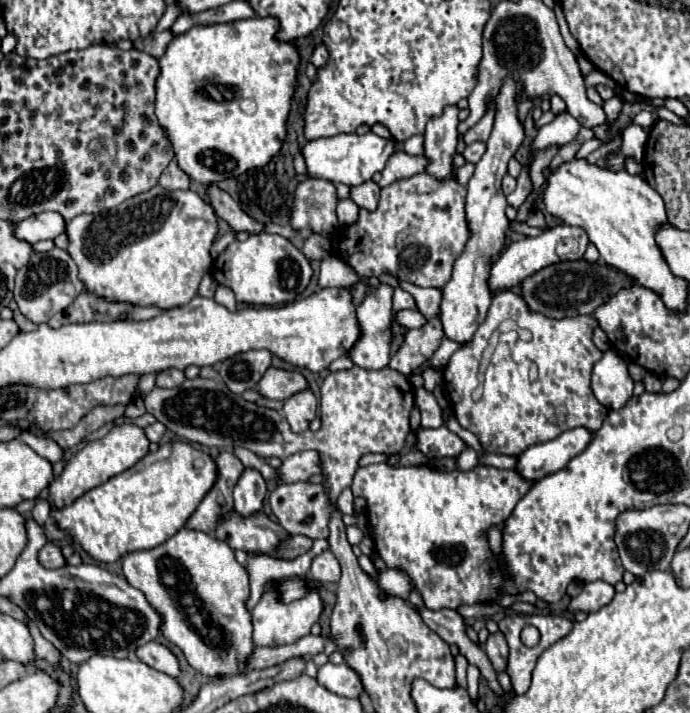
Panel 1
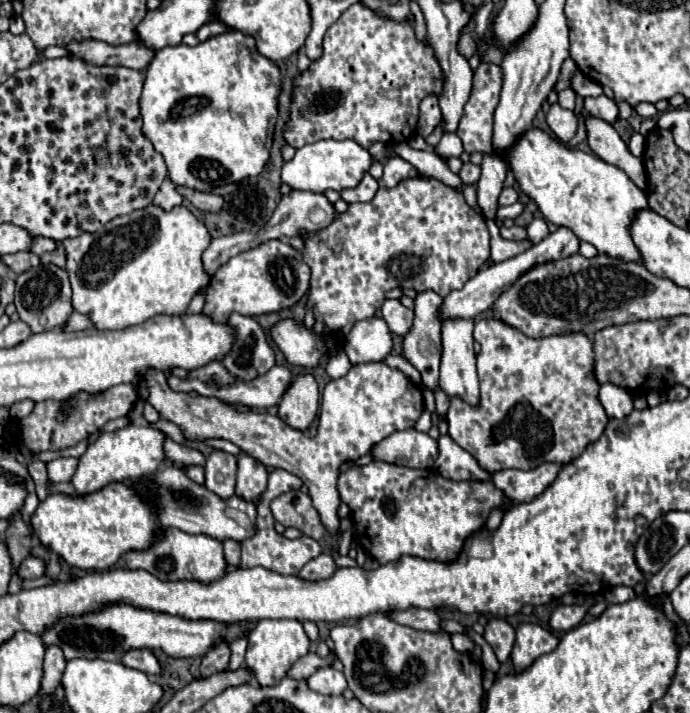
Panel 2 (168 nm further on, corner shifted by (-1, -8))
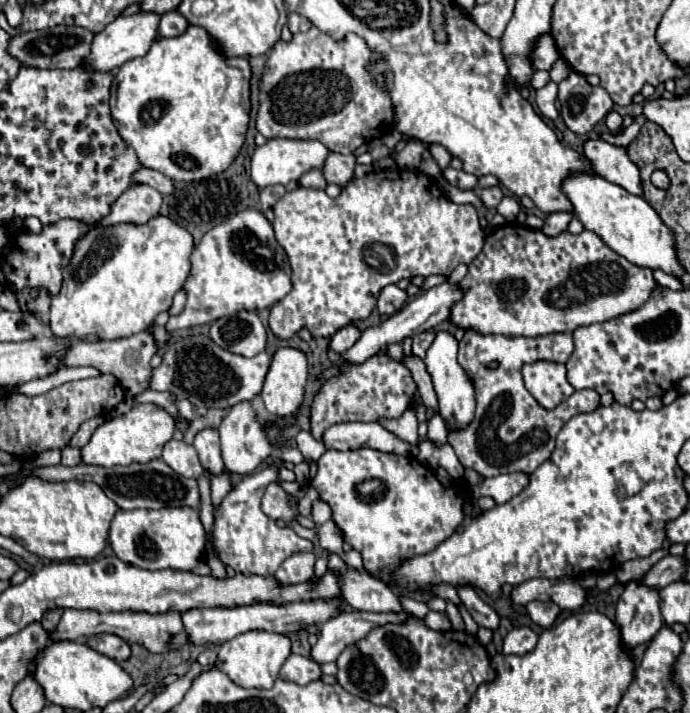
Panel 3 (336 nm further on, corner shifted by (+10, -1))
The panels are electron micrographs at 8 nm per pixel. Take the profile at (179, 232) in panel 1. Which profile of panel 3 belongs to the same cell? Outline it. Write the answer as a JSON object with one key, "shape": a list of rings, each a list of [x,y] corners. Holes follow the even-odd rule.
{"shape":[[[155,215],[151,217],[147,223],[143,225],[137,225],[137,223],[119,223],[119,225],[113,225],[113,231],[111,231],[111,225],[93,225],[85,235],[81,235],[75,243],[75,251],[67,263],[67,267],[63,269],[63,287],[59,291],[59,295],[53,297],[51,301],[51,315],[49,315],[49,327],[53,331],[55,337],[77,337],[79,341],[97,341],[97,339],[117,339],[117,337],[129,337],[129,335],[135,335],[139,331],[145,331],[153,319],[161,313],[161,311],[167,311],[173,303],[173,295],[181,289],[181,285],[185,283],[185,279],[189,277],[189,271],[191,271],[191,253],[193,253],[193,237],[191,233],[177,225],[173,219],[165,217],[165,215]]]}

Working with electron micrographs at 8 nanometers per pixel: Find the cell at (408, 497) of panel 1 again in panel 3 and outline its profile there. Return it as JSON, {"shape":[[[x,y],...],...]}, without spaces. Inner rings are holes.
{"shape":[[[329,449],[319,461],[319,471],[313,479],[313,487],[319,491],[319,497],[323,501],[327,501],[333,509],[333,521],[337,523],[337,527],[341,529],[341,535],[343,539],[361,553],[363,557],[363,563],[365,563],[365,571],[375,575],[375,577],[383,577],[383,569],[393,569],[403,557],[415,557],[415,555],[425,555],[429,551],[433,551],[441,541],[445,541],[447,537],[451,537],[451,533],[463,523],[465,519],[465,505],[467,505],[467,499],[469,499],[469,491],[467,491],[467,485],[465,483],[441,483],[435,473],[425,467],[423,463],[419,463],[415,457],[397,457],[397,455],[387,455],[387,453],[377,453],[375,449],[357,449],[357,451],[335,451],[335,449]]]}

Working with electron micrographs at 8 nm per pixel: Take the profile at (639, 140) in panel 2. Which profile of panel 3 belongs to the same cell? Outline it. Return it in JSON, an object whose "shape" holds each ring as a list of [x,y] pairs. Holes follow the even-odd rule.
{"shape":[[[611,111],[611,113],[605,117],[605,123],[607,123],[607,127],[609,127],[611,133],[615,133],[615,135],[623,133],[623,117],[621,117],[617,111]]]}

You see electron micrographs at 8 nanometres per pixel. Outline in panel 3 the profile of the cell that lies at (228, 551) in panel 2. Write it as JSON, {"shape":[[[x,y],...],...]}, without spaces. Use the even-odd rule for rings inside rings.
{"shape":[[[223,473],[221,477],[209,477],[209,479],[211,479],[211,501],[217,509],[225,499],[225,495],[231,491],[231,479],[229,473]]]}

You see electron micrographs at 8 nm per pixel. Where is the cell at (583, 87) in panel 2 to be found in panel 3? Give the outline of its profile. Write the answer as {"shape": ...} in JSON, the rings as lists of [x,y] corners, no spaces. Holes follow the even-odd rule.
{"shape":[[[551,35],[541,37],[541,41],[537,41],[537,49],[533,51],[533,67],[549,71],[557,59],[559,59],[559,51],[553,45],[553,37]]]}

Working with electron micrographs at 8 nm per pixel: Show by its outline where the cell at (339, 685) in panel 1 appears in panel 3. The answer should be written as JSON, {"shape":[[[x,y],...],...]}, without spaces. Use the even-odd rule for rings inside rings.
{"shape":[[[289,655],[279,673],[281,679],[293,681],[297,685],[307,685],[311,681],[317,681],[321,679],[321,675],[323,675],[321,667],[313,659],[301,655]]]}

